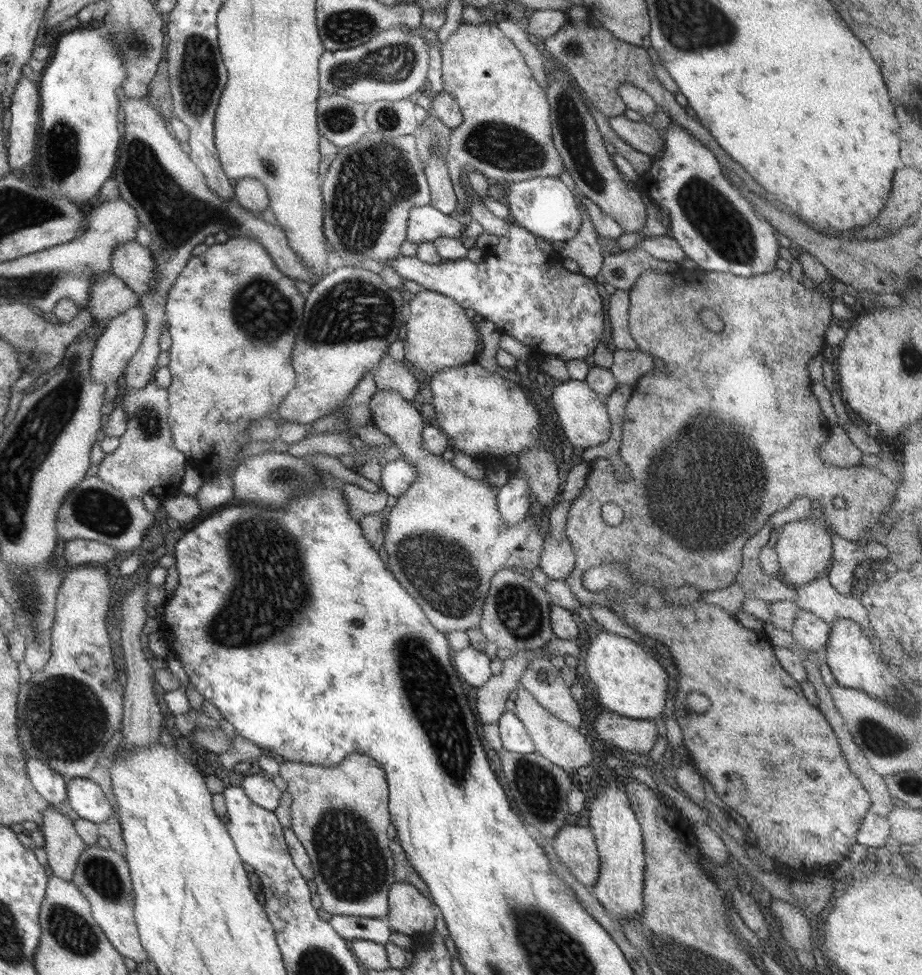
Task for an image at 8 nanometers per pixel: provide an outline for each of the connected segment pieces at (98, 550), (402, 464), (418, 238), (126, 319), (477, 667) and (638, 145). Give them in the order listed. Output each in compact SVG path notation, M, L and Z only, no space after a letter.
M74 539L66 541L64 546L64 558L72 568L86 563L102 565L110 562L117 552L118 549L93 540Z
M401 456L383 466L380 488L384 490L386 495L398 498L406 493L416 477L415 466L412 466Z
M432 205L417 206L410 209L407 220L406 238L414 244L434 242L436 239L460 239L464 232L462 225L448 214L442 214Z
M135 306L124 314L115 316L112 320L106 322L104 330L96 340L92 351L90 377L92 377L94 383L102 383L106 385L106 388L108 385L121 383L128 362L136 355L136 351L142 344L145 328L145 316L140 306Z
M476 645L453 652L451 661L467 688L470 686L480 688L492 676L490 672L491 660Z
M624 115L608 117L608 120L613 131L638 152L655 160L664 154L665 142L654 126L643 120L632 121Z

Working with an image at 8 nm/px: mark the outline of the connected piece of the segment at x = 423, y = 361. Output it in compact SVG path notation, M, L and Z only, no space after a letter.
M422 289L408 306L406 342L404 343L406 361L411 362L416 370L434 377L436 373L475 362L478 356L478 327L473 319L468 318L455 300L430 290Z

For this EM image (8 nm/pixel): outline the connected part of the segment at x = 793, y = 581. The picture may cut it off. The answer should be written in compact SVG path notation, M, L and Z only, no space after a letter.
M821 508L813 509L813 513L816 518L793 521L782 526L783 530L773 546L780 558L780 576L791 587L808 584L818 576L826 574L833 560L831 536L824 529L824 526L828 526L825 512Z

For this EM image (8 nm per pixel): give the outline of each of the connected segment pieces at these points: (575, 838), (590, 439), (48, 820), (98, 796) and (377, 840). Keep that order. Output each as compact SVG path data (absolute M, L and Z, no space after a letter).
M587 823L580 826L564 826L551 842L553 850L568 871L586 888L596 885L601 868L591 830Z
M570 379L563 382L554 389L552 402L554 402L554 410L558 414L561 427L574 447L578 446L578 448L588 449L597 444L609 441L612 424L605 399L592 391L592 388L589 388L585 381Z
M52 805L44 812L43 825L39 828L44 836L44 850L54 877L71 883L78 859L87 848L85 842L80 839L70 819Z
M66 778L67 800L79 818L99 824L115 815L113 801L107 791L89 778Z
M352 753L342 759L338 765L325 767L322 765L306 764L301 762L283 761L279 764L279 775L285 780L289 793L293 796L291 804L291 829L294 831L296 839L301 842L311 860L314 872L314 882L316 883L317 893L322 900L322 909L334 916L362 916L362 918L386 918L389 912L388 900L389 890L392 884L396 883L394 877L394 859L392 852L388 848L388 832L391 823L389 813L389 784L384 769L378 764L377 760L369 756Z

